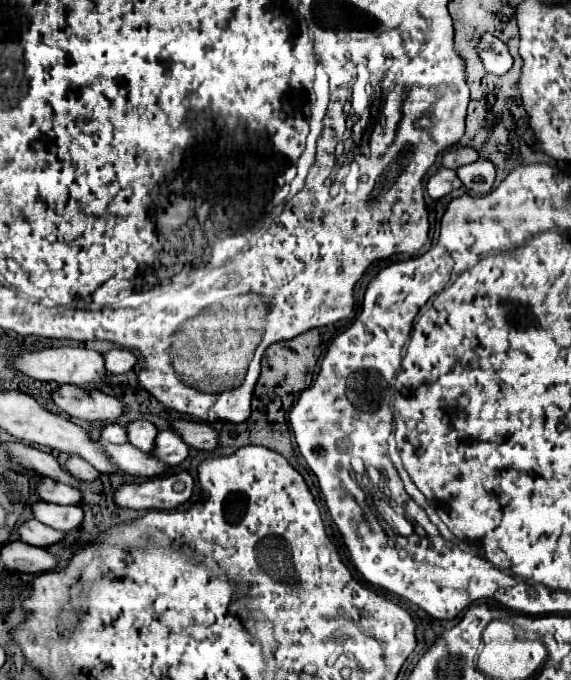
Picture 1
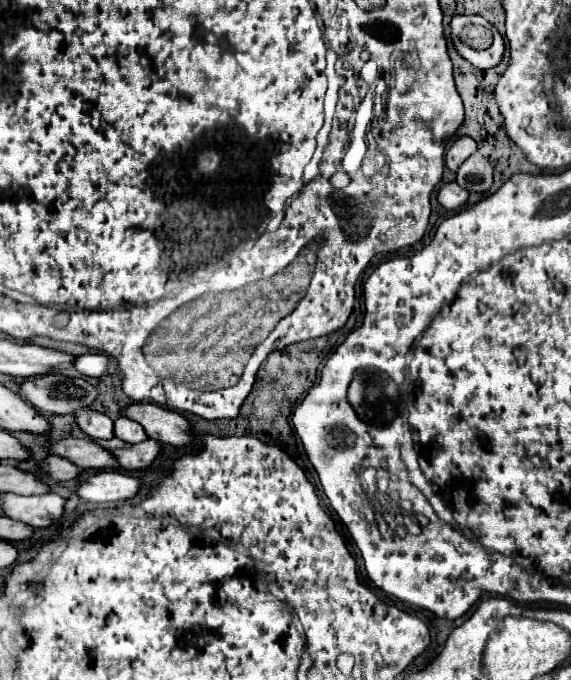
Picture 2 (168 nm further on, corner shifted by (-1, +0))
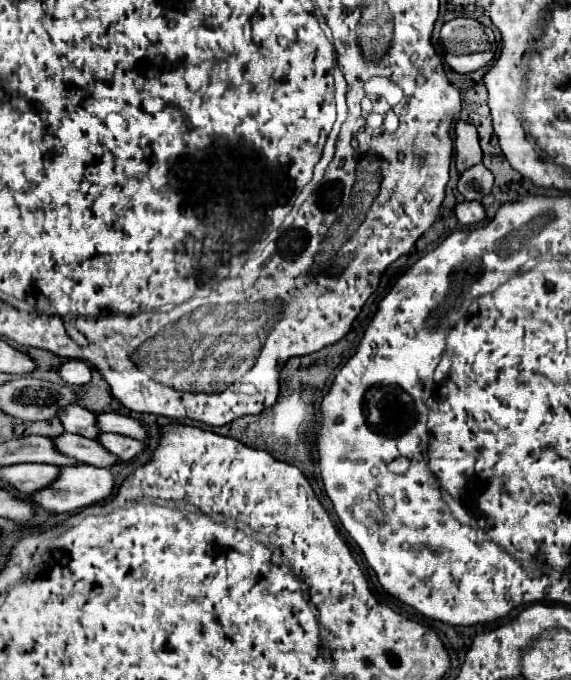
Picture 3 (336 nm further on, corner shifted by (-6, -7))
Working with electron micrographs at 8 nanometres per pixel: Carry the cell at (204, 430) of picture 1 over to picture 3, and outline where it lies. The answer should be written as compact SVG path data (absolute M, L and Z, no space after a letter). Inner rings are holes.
M100 413L98 415L98 425L102 431L112 431L112 433L122 433L140 441L148 439L148 429L142 421L132 419L128 415L118 415L118 413Z

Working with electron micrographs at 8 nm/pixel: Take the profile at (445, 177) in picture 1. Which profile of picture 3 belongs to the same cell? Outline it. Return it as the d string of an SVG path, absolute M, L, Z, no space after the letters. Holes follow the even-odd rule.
M462 201L462 203L456 205L454 213L456 213L460 225L474 225L474 223L480 223L486 217L480 201Z

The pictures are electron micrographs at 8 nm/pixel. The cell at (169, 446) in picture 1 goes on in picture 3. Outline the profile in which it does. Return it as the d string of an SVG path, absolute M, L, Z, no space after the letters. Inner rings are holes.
M64 433L64 435L60 435L60 437L54 439L54 445L56 445L64 455L72 455L74 459L78 459L80 463L86 463L86 465L112 467L112 465L122 463L118 455L110 453L108 449L104 449L98 441L86 439L86 437L82 437L82 435Z

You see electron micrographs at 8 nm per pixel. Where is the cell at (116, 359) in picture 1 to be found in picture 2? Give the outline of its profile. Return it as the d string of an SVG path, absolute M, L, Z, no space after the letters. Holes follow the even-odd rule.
M99 352L97 354L83 354L83 356L77 356L75 358L73 366L83 376L99 378L107 370L107 356L105 354L99 354Z

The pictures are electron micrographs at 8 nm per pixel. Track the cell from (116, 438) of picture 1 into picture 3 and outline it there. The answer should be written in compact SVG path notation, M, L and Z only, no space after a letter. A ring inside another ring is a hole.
M70 405L64 407L62 415L58 415L64 429L70 433L78 433L78 435L86 435L88 439L98 439L98 435L102 433L98 427L98 419L96 413L88 411L82 405Z

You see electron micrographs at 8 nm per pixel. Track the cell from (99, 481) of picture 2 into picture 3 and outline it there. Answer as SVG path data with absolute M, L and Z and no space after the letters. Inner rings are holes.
M92 465L60 467L56 483L38 491L34 501L56 513L70 513L108 499L114 491L114 477L108 469Z

